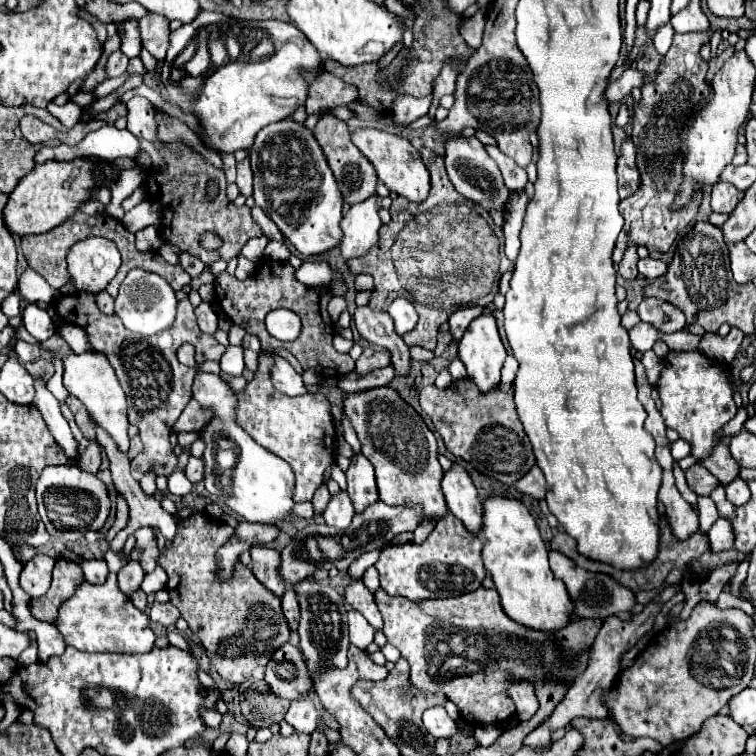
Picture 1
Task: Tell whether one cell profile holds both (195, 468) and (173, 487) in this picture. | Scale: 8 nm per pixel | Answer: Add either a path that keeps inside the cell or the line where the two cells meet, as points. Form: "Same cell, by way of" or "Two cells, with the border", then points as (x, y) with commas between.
Two cells, with the border (184, 469), (186, 477), (195, 486)

